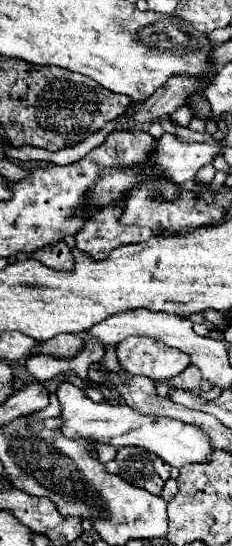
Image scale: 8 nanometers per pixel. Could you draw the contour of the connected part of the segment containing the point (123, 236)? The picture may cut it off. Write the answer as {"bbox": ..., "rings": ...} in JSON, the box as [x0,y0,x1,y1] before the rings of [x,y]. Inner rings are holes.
{"bbox":[74,203,172,261],"rings":[[[112,203],[92,215],[84,223],[84,227],[74,235],[76,247],[80,253],[92,257],[94,261],[102,261],[108,253],[120,245],[142,243],[148,241],[150,235],[172,235],[172,231],[152,231],[140,227],[124,227],[118,225],[118,217],[122,215],[122,203]]]}

